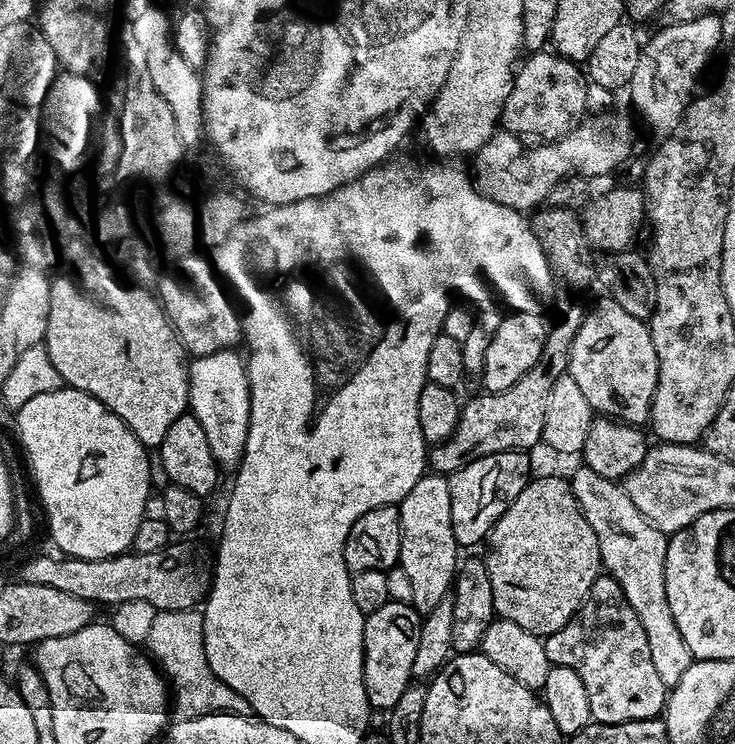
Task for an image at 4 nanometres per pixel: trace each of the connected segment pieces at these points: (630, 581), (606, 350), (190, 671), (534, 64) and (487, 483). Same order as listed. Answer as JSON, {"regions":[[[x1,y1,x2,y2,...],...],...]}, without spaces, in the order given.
{"regions":[[[580,466,573,476,570,476,572,493,586,518,590,522,594,534,598,538,600,563,607,575,613,576,622,586,622,594,626,594,626,602,634,606,634,614,638,614,638,622,642,622,642,630,646,630,646,642,650,646,650,659,654,661,654,670,658,678,662,678,665,689,671,690,690,670,693,654,690,646,682,638,682,630,678,630,678,622,674,622,674,614,670,614,670,602,666,598,666,550,669,537,660,529,655,528,646,517,638,514,638,506,630,502,626,490,617,481,602,478,602,474,594,474,594,470]],[[603,298,584,313,584,321,578,326,578,334,574,334,574,342,568,351,567,375,578,382,583,397,591,406,593,413,606,416,609,420,621,420,623,424,644,426,649,423,652,409,652,394,656,389,658,360,654,354,654,342,647,323,627,310,622,310,618,302,611,298]],[[203,611,157,612,150,626,146,648,170,685,170,700,177,717,189,720,211,712,233,712,239,716,253,715,250,702,246,702,242,694,230,690,230,686,226,686,226,682,219,680,214,670,210,670,210,662,206,662]],[[536,50,523,61,517,71,510,98,506,98,500,124,509,132,521,134,526,138,536,136,532,138,547,142,565,136,571,128,585,119,589,111,590,81,585,69,577,61,566,60,559,54,543,56,544,54,543,51]],[[524,450,486,454,448,476,450,522,454,522,454,538,461,549,472,550,475,544,483,545,498,518,506,514,510,502,522,494,533,475,528,456,529,453]]]}

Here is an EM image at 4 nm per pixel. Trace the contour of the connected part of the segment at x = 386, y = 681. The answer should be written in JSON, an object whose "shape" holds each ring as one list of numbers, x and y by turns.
{"shape":[[387,600,364,618,364,685,369,709,391,710,413,683,414,654,418,651,418,634,422,616,411,604]]}

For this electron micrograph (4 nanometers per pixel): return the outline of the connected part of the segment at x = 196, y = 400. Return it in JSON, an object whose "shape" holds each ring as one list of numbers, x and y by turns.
{"shape":[[229,350,218,354,195,357,188,366,188,407,190,415,202,422,210,454,214,454,216,467,225,473,235,473,244,460,244,447,250,422,250,390,248,369,243,355]]}

